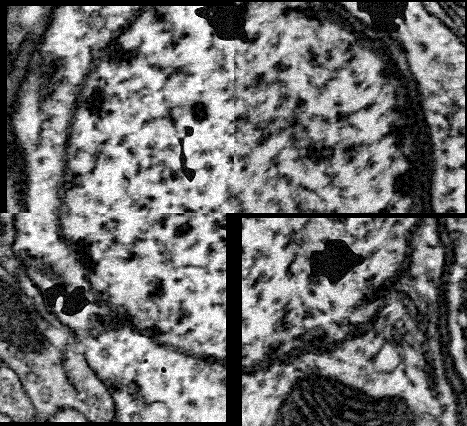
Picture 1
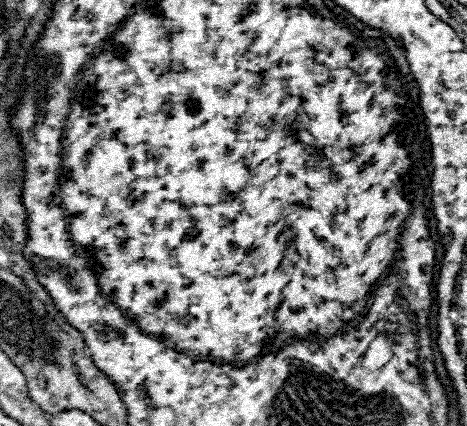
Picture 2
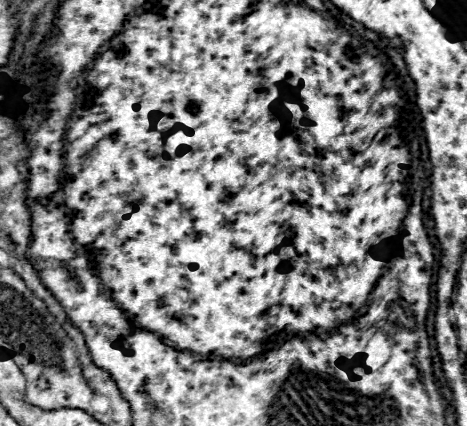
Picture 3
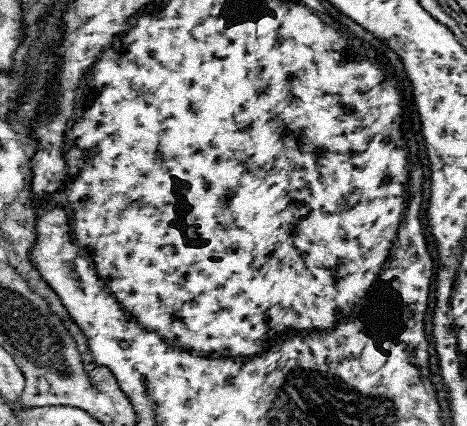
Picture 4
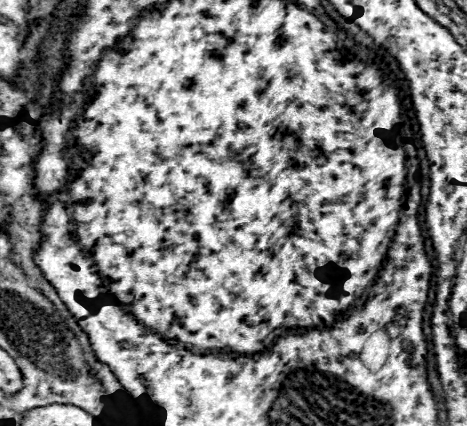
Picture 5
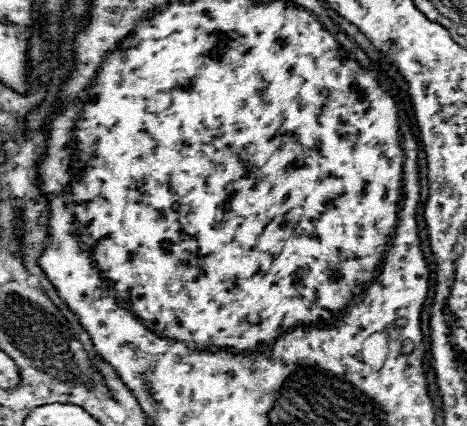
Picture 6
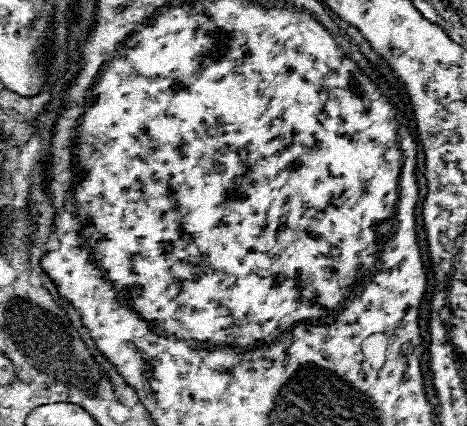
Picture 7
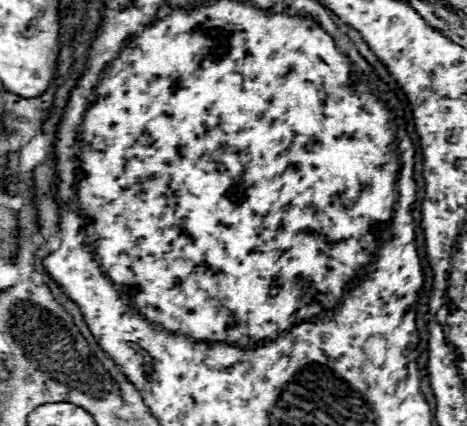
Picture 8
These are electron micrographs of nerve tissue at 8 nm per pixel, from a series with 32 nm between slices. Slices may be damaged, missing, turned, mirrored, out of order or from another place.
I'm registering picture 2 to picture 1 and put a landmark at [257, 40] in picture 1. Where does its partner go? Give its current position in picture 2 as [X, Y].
[259, 38]

